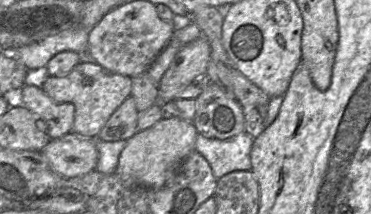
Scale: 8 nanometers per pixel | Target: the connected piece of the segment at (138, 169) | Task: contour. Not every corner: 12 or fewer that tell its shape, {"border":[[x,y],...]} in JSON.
{"border":[[161,119],[127,140],[115,173],[160,189],[195,151],[193,122]]}

